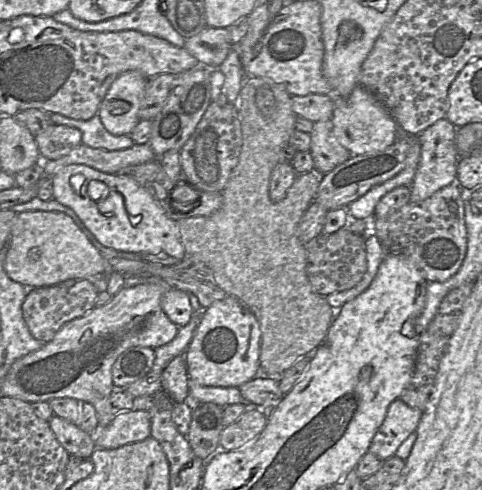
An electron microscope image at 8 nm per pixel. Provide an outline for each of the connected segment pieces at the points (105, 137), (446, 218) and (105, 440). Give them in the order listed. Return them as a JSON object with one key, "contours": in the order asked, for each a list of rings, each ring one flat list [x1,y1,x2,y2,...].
{"contours":[[[52,114,50,121,54,125,77,128,82,133,81,144,91,148,114,151,128,149,135,144,129,135,116,136,109,133,103,126,98,114,89,120,75,120,60,114]],[[453,182,423,201,409,201,384,217,370,219,370,231,377,236,387,254,411,260,428,282,443,282,458,271,466,254,464,206,461,187]],[[131,409,117,413,109,425,97,427,94,441,97,448,115,449,145,440,151,436,149,411]]]}

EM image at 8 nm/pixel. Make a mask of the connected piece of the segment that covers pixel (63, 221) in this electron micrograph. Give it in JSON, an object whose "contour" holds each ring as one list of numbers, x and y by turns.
{"contour":[[63,212,18,213,8,240,4,270,13,281,31,288,58,285,68,280,108,275,108,261,93,246,74,220]]}

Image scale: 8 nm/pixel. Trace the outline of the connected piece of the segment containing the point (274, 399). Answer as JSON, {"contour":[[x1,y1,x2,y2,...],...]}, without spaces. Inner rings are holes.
{"contour":[[259,374,240,387,242,396,250,403,258,406,275,406,282,399,278,377]]}

